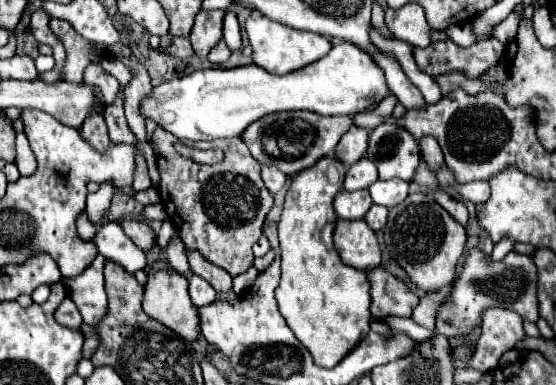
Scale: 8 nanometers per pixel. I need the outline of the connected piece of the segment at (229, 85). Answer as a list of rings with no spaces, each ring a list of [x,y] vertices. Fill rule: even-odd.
[[[345,41],[335,45],[323,59],[283,77],[267,73],[259,65],[195,71],[155,87],[143,101],[141,113],[147,119],[155,119],[177,139],[213,141],[219,137],[241,137],[253,121],[269,113],[293,109],[307,109],[319,115],[363,113],[371,101],[379,103],[387,95],[389,87],[383,71],[375,67],[365,51]]]

